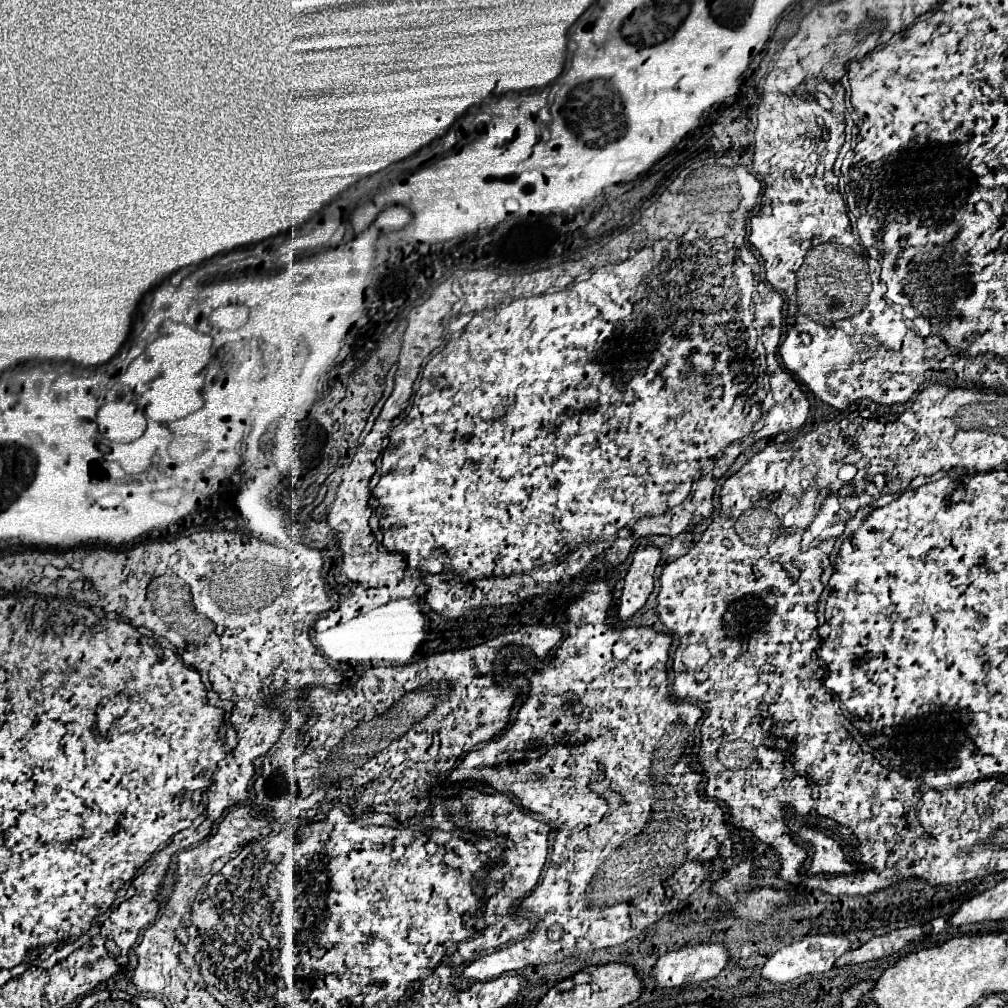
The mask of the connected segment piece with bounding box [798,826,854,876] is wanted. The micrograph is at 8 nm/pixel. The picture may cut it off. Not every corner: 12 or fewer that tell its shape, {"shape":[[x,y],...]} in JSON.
{"shape":[[798,826],[810,844],[808,874],[850,874],[840,844],[822,832]]}

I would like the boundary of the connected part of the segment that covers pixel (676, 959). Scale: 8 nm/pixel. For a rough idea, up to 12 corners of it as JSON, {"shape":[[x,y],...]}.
{"shape":[[722,944],[684,946],[660,956],[650,974],[658,988],[718,976]]}

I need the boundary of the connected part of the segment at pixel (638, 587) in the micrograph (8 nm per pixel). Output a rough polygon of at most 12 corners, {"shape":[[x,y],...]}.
{"shape":[[636,548],[618,608],[628,620],[654,588],[660,550]]}

